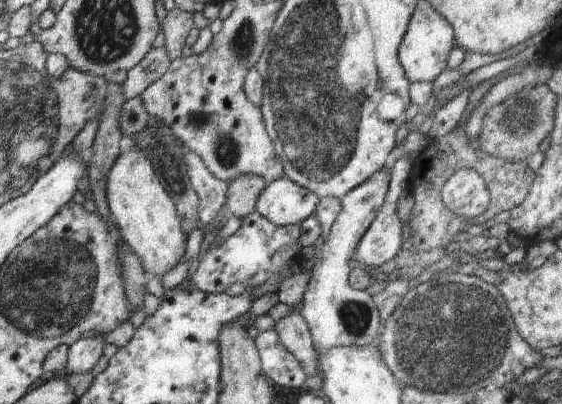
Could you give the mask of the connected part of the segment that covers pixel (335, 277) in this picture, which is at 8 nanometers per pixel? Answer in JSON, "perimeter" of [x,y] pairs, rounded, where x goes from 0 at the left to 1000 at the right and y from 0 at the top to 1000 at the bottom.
{"perimeter":[[[680,418],[607,488],[605,527],[584,582],[562,611],[559,661],[550,673],[536,767],[536,782],[548,802],[562,866],[585,866],[594,856],[655,854],[676,809],[673,757],[651,718],[633,718],[621,703],[621,676],[637,599],[681,510],[692,460],[692,433]]]}

